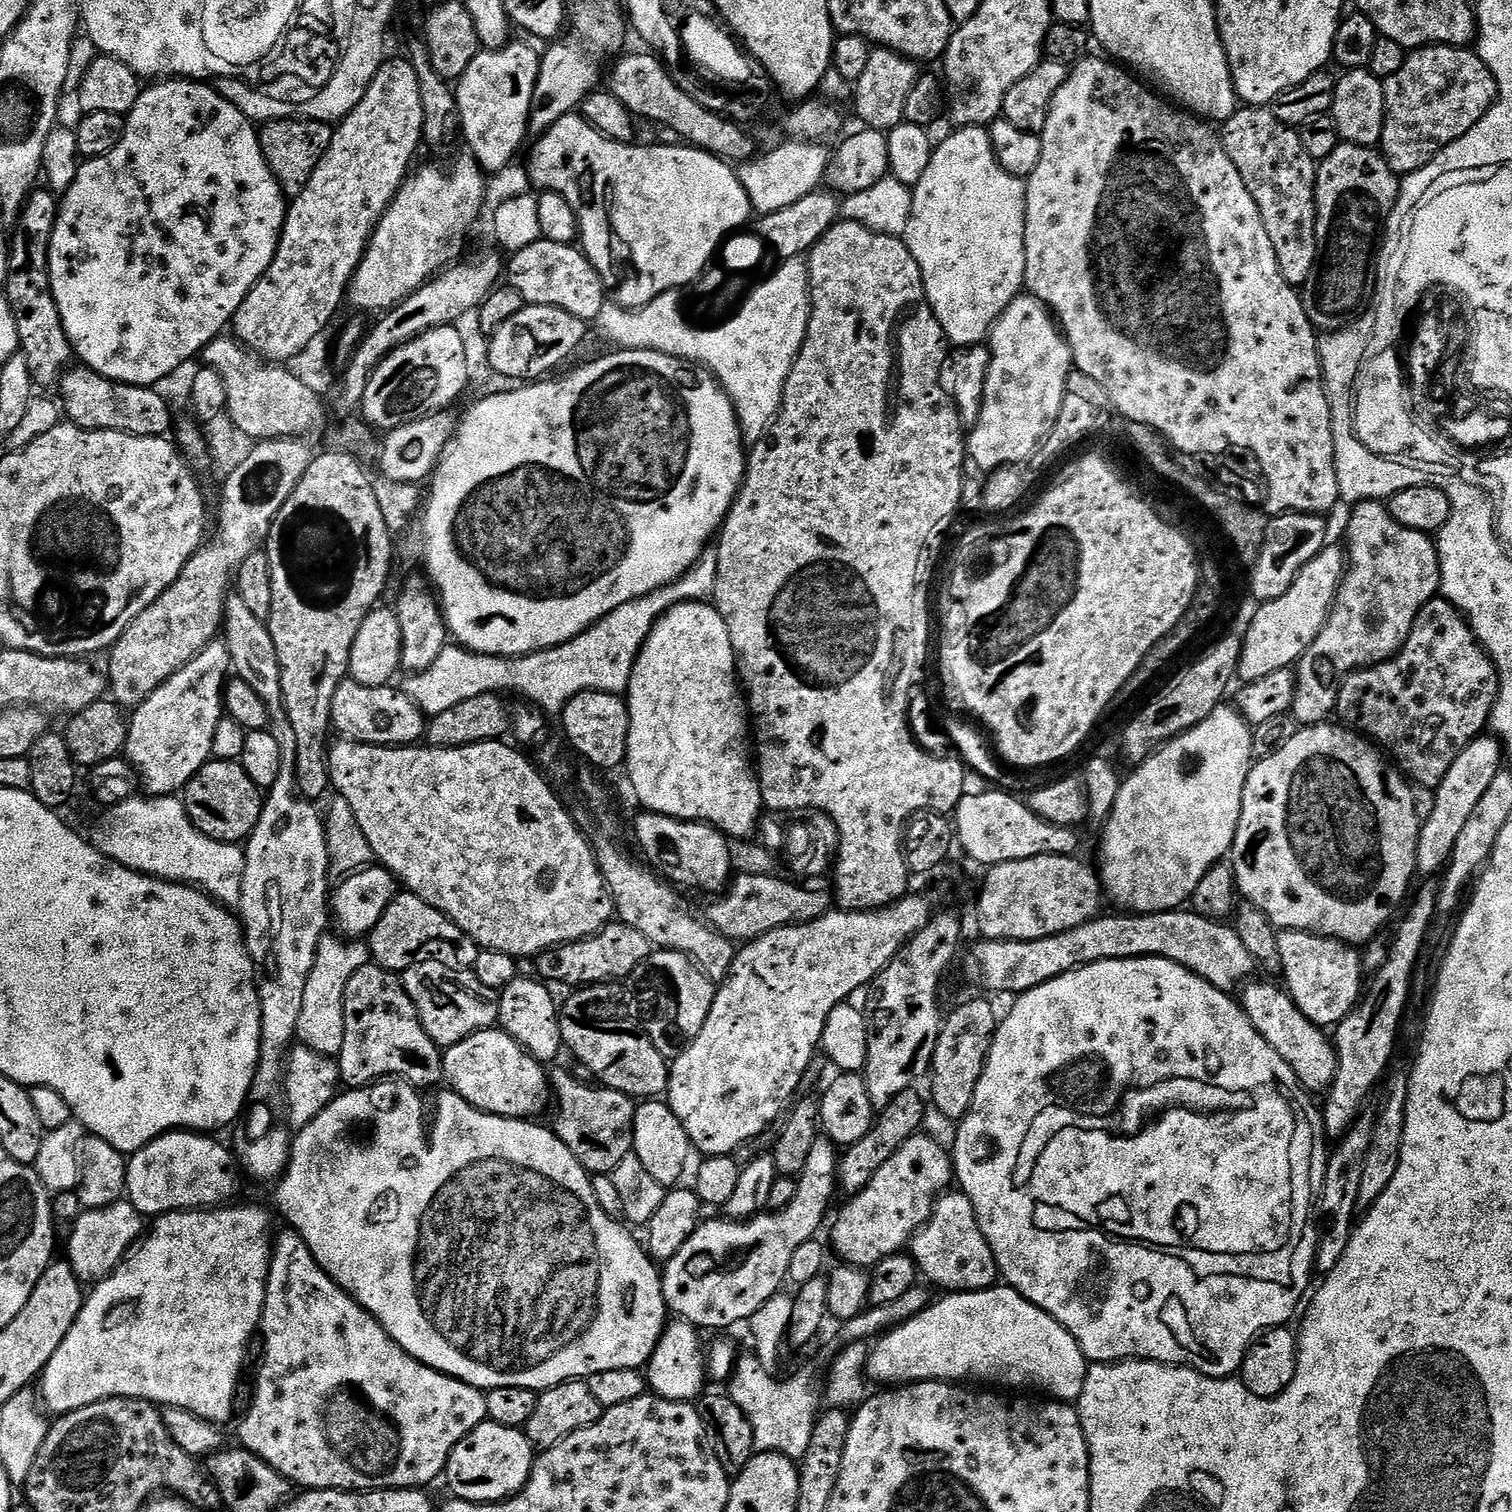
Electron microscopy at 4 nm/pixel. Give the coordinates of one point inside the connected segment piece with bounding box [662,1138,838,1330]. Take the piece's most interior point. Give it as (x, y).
(727, 1269)

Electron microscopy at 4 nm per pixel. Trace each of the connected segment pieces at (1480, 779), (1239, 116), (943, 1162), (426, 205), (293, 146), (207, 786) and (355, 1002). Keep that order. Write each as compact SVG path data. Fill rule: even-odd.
M1481 734L1468 743L1454 758L1454 766L1446 770L1446 778L1434 789L1436 805L1430 810L1430 818L1426 818L1420 825L1420 837L1416 847L1415 871L1424 875L1424 878L1432 878L1447 865L1450 854L1454 850L1454 842L1458 842L1458 833L1466 826L1470 814L1474 814L1474 806L1486 794L1490 782L1494 782L1494 774L1502 771L1502 745L1495 736Z
M1268 106L1237 107L1235 114L1223 121L1218 135L1230 162L1238 166L1238 174L1242 174L1242 182L1246 182L1250 198L1254 198L1254 206L1258 206L1262 226L1266 226L1266 234L1270 234L1270 246L1274 246L1274 254L1278 258L1278 270L1282 278L1286 278L1290 285L1303 286L1306 278L1310 278L1310 270L1316 267L1317 161L1306 154L1306 146L1302 146L1299 131L1293 125L1278 122Z
M925 1134L911 1136L900 1149L870 1178L870 1182L861 1192L855 1193L852 1200L836 1216L832 1224L832 1244L836 1247L839 1259L845 1264L855 1264L858 1268L871 1269L878 1262L882 1262L887 1256L895 1256L900 1248L909 1243L932 1213L933 1206L939 1196L949 1191L954 1180L954 1169L949 1149L944 1148L936 1140L931 1140Z
M463 155L453 162L452 176L447 176L436 164L428 164L425 168L417 167L401 184L392 205L373 229L364 256L352 275L346 293L348 304L364 312L383 314L463 257L460 255L464 252L464 239L480 211L486 208L485 173L475 158Z
M295 118L288 120L270 120L261 123L258 128L262 154L282 189L285 197L294 198L306 190L306 182L310 182L312 171L318 166L320 159L330 150L332 133L334 131L331 123L322 120L309 120L307 118Z
M215 758L202 765L198 774L194 774L192 781L182 789L182 799L190 822L194 822L194 826L202 834L206 834L206 838L214 838L218 842L227 844L240 844L252 835L254 826L258 826L258 818L264 809L264 797L265 793L250 778L250 774L246 774L246 770L240 763Z
M369 962L350 978L344 991L344 1037L338 1063L341 1081L349 1089L363 1088L385 1078L399 1078L413 1086L444 1080L442 1050L426 1034L397 973Z

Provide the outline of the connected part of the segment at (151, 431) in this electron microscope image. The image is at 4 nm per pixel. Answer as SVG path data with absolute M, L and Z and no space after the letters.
M69 367L60 378L58 391L63 415L79 428L93 432L129 432L132 436L167 437L174 424L167 402L156 393L155 387L120 384L116 380L108 380L93 368Z

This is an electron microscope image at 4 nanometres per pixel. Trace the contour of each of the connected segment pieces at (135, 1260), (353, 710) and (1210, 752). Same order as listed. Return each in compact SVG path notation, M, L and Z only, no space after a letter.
M244 1204L241 1208L232 1207L217 1206L207 1210L167 1212L164 1216L155 1217L151 1221L146 1235L135 1245L134 1250L129 1251L128 1255L120 1261L120 1265L113 1270L112 1275L105 1276L93 1287L96 1288L93 1292L91 1289L87 1293L74 1326L70 1326L70 1334L66 1334L66 1338L62 1338L62 1346L58 1346L58 1350L54 1350L54 1358L50 1358L50 1362L45 1366L38 1380L38 1385L40 1384L38 1396L49 1413L77 1412L79 1408L85 1408L99 1400L123 1396L125 1400L148 1400L150 1403L164 1408L178 1406L182 1410L190 1410L190 1414L198 1414L198 1418L206 1418L211 1424L227 1425L227 1420L232 1416L232 1407L236 1404L236 1383L240 1380L244 1351L247 1350L252 1335L257 1335L260 1319L264 1313L268 1271L272 1261L274 1243L273 1213L271 1211L268 1213L266 1209L255 1208L252 1204Z
M346 678L334 690L331 731L342 740L356 740L359 744L412 746L425 735L426 717L408 693L399 687L367 688L356 680Z
M1221 706L1210 714L1202 722L1198 722L1196 728L1191 728L1189 732L1183 732L1181 736L1167 741L1164 747L1157 748L1143 764L1135 769L1132 777L1125 779L1120 785L1120 793L1114 802L1112 812L1108 819L1103 821L1104 837L1100 840L1100 864L1098 863L1098 877L1106 893L1107 899L1116 904L1121 904L1121 909L1132 914L1143 914L1146 912L1170 912L1180 910L1191 901L1194 890L1198 890L1198 882L1205 874L1221 863L1231 853L1232 843L1238 830L1240 821L1240 811L1242 810L1242 794L1246 790L1248 776L1252 773L1254 757L1252 755L1252 728L1245 722L1244 717L1232 706Z

